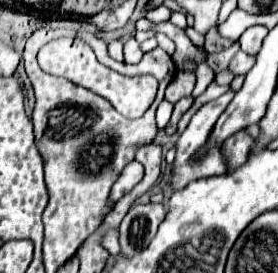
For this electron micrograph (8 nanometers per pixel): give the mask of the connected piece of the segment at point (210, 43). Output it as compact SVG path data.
M214 26L205 35L204 48L210 54L227 49L232 43L231 40L221 37Z

